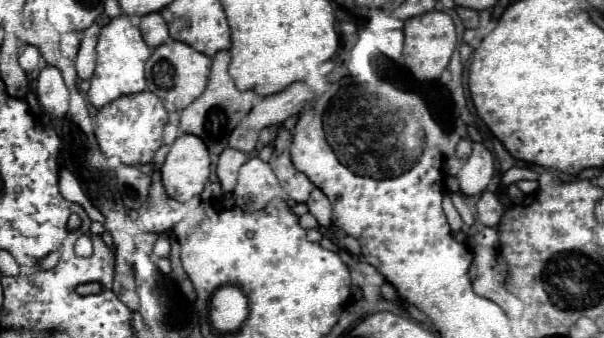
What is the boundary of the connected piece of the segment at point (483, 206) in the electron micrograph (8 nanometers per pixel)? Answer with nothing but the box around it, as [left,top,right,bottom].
[477,192,505,226]

